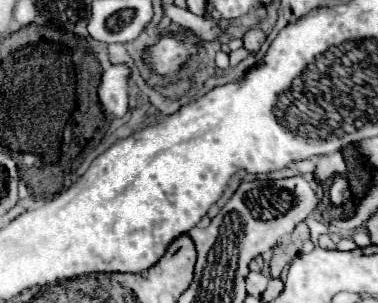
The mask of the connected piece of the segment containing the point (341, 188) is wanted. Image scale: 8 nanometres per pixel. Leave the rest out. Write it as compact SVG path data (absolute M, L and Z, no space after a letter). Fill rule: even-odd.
M336 177L334 179L334 185L328 193L328 201L338 207L338 205L344 205L348 199L352 197L352 191L350 191L350 185L348 185L348 179L346 177Z

